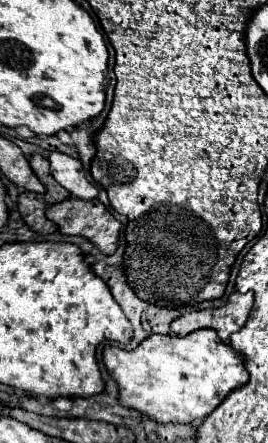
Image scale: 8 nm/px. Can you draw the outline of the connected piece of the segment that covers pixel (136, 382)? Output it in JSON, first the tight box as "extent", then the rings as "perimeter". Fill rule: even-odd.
{"extent":[103,329,249,423],"perimeter":[[[213,329],[193,331],[185,337],[177,335],[151,335],[137,349],[125,351],[113,345],[107,345],[103,351],[103,363],[109,375],[119,385],[119,401],[121,405],[135,409],[155,421],[161,423],[193,423],[195,419],[207,417],[223,399],[245,385],[249,381],[249,373],[245,369],[241,353],[237,353],[231,345],[223,343]]]}

